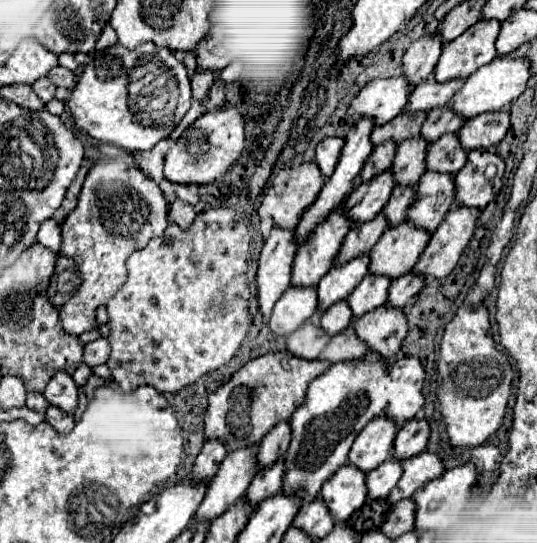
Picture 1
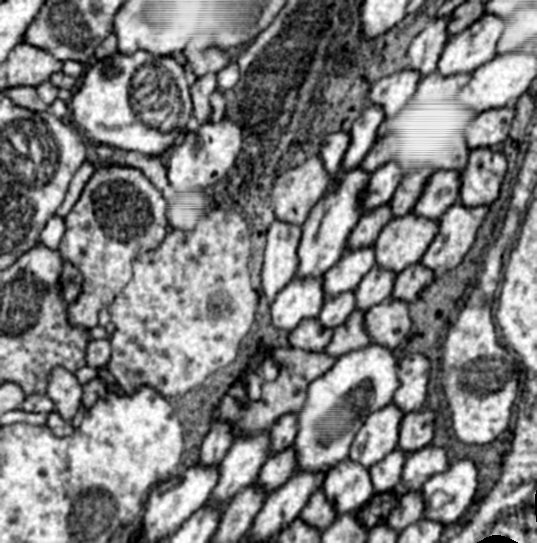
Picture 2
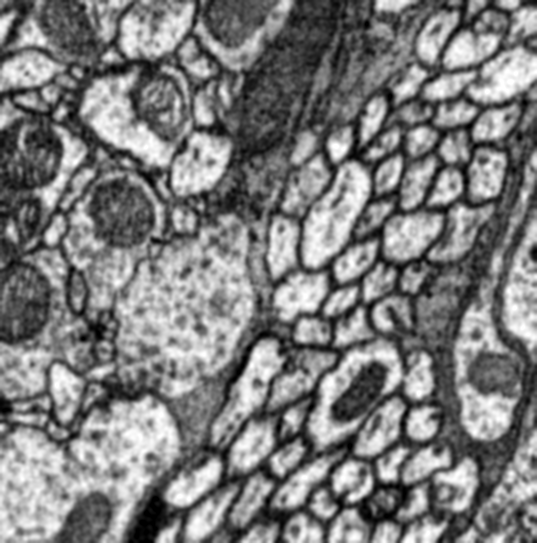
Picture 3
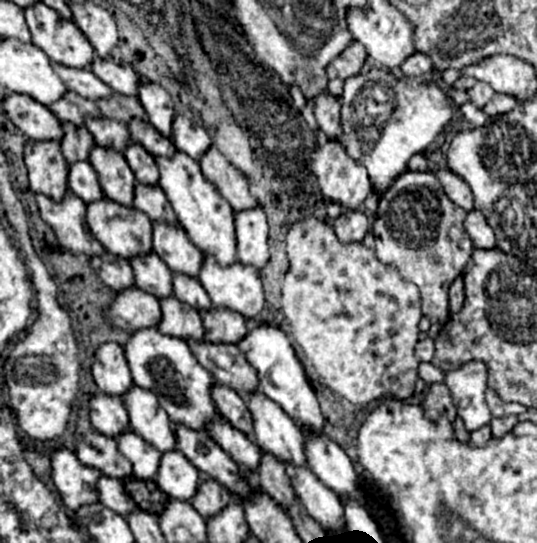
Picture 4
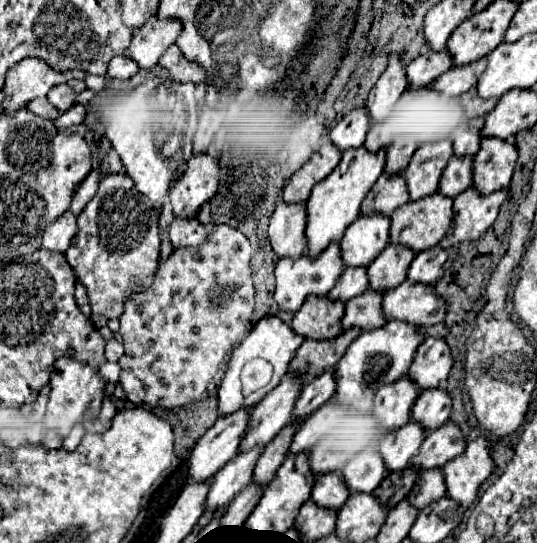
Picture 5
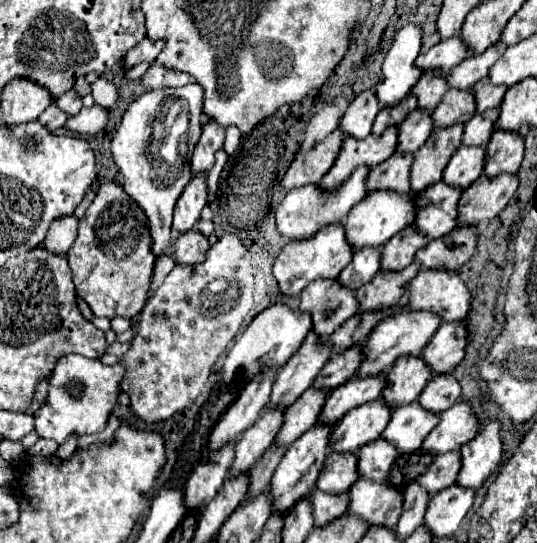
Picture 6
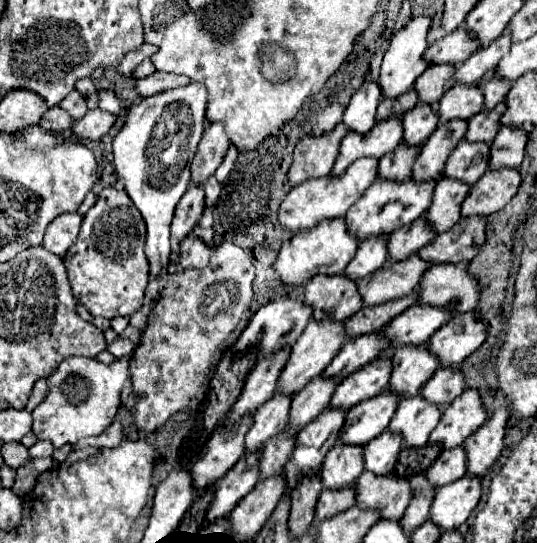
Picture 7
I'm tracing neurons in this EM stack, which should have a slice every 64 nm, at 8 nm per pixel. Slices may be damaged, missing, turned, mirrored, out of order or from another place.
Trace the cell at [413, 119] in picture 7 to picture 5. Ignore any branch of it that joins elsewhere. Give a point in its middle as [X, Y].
[400, 151]

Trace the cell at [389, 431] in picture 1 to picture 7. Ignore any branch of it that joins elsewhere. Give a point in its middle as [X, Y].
[414, 365]

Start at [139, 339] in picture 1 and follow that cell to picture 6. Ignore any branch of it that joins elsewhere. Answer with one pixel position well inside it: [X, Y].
[186, 325]

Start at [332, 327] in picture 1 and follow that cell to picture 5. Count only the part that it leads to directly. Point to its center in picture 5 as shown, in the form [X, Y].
[354, 281]

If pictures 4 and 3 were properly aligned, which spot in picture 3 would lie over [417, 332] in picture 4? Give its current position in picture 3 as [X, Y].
[119, 332]

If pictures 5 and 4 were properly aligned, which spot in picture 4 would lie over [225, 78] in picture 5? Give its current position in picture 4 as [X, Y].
[311, 78]

